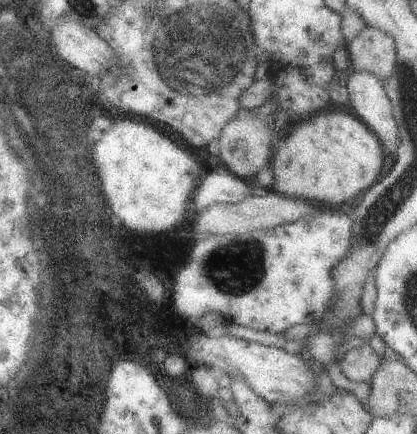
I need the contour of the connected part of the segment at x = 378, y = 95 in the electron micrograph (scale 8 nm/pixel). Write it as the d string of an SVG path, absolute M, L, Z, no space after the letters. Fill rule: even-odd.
M354 71L346 88L357 116L377 135L385 153L394 157L401 143L399 127L393 119L393 106L379 77L367 71Z

